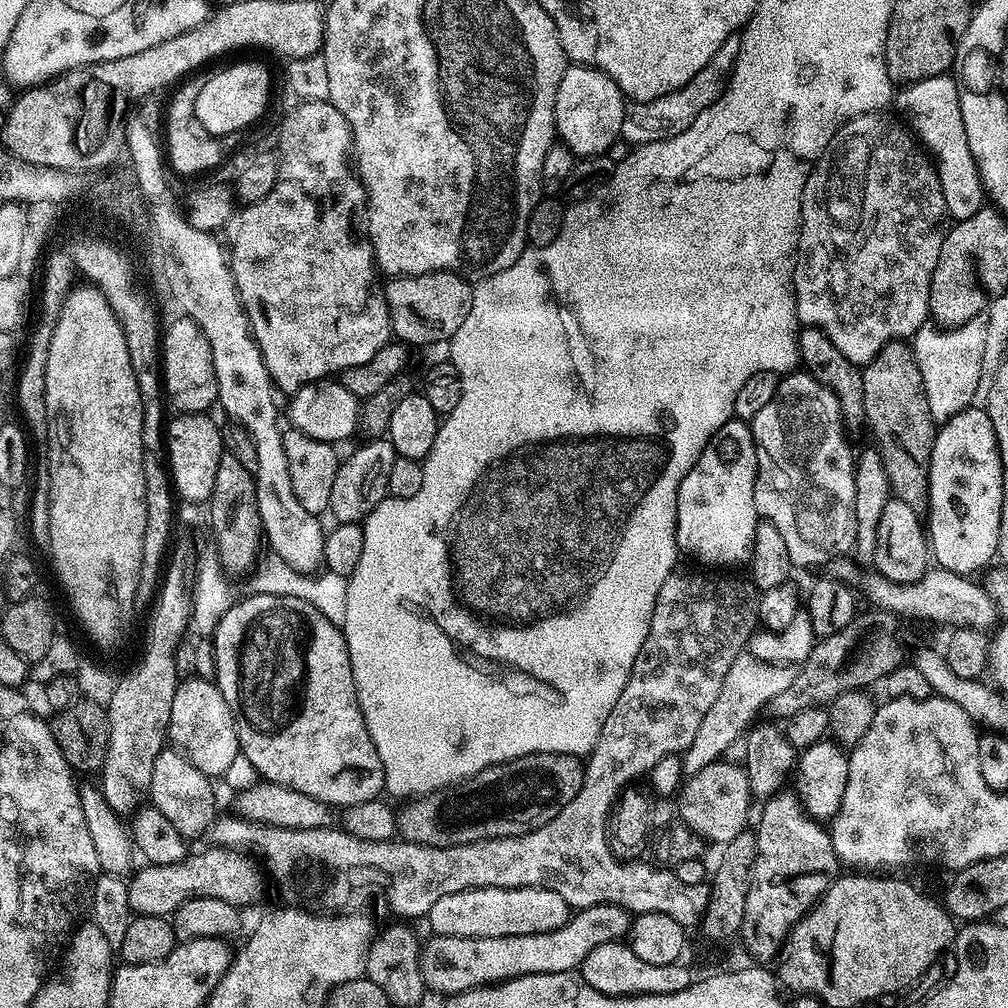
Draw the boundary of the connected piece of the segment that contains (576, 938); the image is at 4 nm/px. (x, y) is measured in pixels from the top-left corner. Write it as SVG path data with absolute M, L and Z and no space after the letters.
M595 904L581 908L569 915L564 925L558 930L542 934L514 934L513 936L437 936L424 940L420 949L420 969L425 989L441 992L441 997L456 996L460 992L469 992L471 988L495 986L506 980L530 974L558 974L579 969L586 954L596 946L623 941L630 927L630 914L626 909L613 904Z

